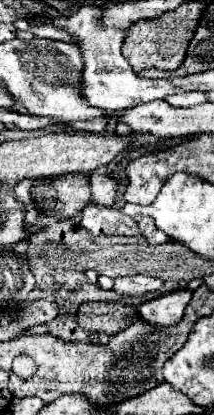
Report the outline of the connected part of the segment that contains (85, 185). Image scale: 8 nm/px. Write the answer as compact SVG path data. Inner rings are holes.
M61 175L51 179L51 187L39 187L39 201L35 201L37 215L69 219L75 217L87 203L89 195L89 175Z

